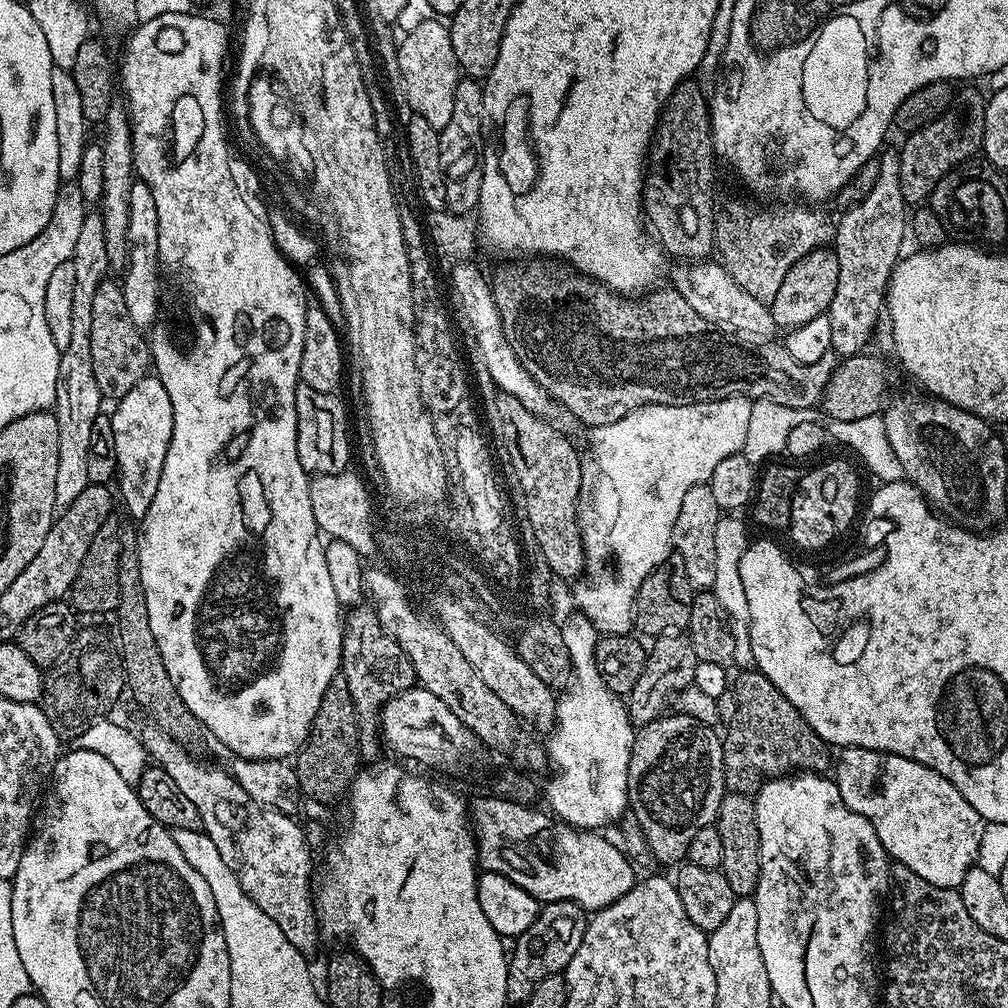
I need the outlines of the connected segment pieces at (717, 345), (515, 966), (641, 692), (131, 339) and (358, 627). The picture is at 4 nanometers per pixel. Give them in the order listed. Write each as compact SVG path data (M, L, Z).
M544 258L529 260L532 260L529 264L504 268L496 277L491 277L493 300L502 318L502 330L529 374L565 413L570 412L588 424L589 429L618 422L647 404L690 406L727 396L770 398L776 395L783 400L783 406L811 408L824 395L827 386L824 376L832 376L828 368L835 371L838 365L837 357L832 354L823 356L818 362L799 364L776 342L769 343L765 352L755 352L731 340L727 331L702 318L672 286L657 287L639 300L621 296L599 280L571 267Z
M559 900L553 904L545 903L541 907L540 914L529 930L523 932L515 941L515 948L512 949L507 974L507 998L511 1005L519 1006L522 1001L533 993L538 982L547 977L559 975L567 968L570 960L574 958L575 951L581 946L582 938L587 928L587 915L585 909L580 908L573 900Z
M665 634L651 641L646 670L642 678L638 678L634 690L626 696L628 717L637 729L642 729L650 722L660 719L669 711L668 703L671 700L673 703L677 694L693 687L696 661L696 651L687 635Z
M112 278L104 279L94 294L94 314L90 318L90 354L94 362L94 382L98 382L101 397L108 399L109 396L112 402L121 400L127 392L134 390L134 386L138 386L143 376L149 375L150 344L147 339L144 341L144 336L145 333L130 320L121 285Z
M356 606L347 613L344 625L344 641L340 651L340 666L346 678L346 686L350 690L350 698L354 698L356 722L360 725L360 754L365 761L372 762L382 751L381 737L378 735L378 717L384 704L390 702L398 694L417 683L414 666L410 666L410 658L394 642L394 638L385 632L378 622L376 611L371 606Z

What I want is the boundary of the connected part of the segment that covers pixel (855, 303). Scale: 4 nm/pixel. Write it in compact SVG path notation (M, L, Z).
M881 151L878 156L880 169L878 170L878 182L874 182L874 190L858 202L849 212L843 213L834 228L834 249L838 258L838 288L834 293L834 300L830 302L827 316L830 318L830 342L832 352L837 357L845 358L863 353L872 340L872 334L876 330L876 323L886 308L886 293L888 283L892 277L892 271L896 268L897 260L901 259L900 247L906 240L906 205L902 194L902 178L900 177L899 151Z

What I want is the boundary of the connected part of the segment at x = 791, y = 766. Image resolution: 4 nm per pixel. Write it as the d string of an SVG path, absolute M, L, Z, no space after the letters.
M744 670L734 680L734 691L738 698L738 714L723 733L724 783L729 792L755 794L767 780L777 776L829 771L829 745L798 714L798 710L759 670Z

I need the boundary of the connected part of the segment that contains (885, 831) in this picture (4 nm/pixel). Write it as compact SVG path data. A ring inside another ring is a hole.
M846 748L839 755L840 765L836 768L834 779L844 804L872 823L889 857L905 864L914 870L914 874L918 874L918 878L934 886L959 889L968 871L976 864L978 846L982 842L982 830L986 822L978 810L974 810L974 806L970 806L970 802L966 802L966 798L962 798L956 787L942 778L942 774L910 758L865 748Z

